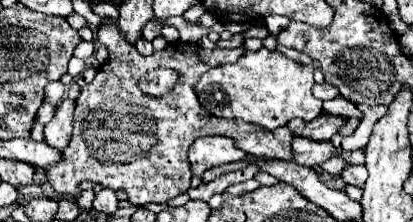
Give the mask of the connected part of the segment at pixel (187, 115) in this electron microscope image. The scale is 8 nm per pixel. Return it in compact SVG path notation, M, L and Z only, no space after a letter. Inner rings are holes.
M104 24L98 30L100 44L108 46L110 58L104 62L96 74L96 78L80 90L76 98L74 110L74 130L68 148L62 150L62 162L54 166L46 166L48 184L60 192L76 196L80 182L90 180L104 188L126 190L128 200L134 206L144 206L148 202L166 202L190 188L190 166L186 164L186 152L194 138L198 136L250 136L250 144L236 144L246 154L258 158L276 158L276 160L292 160L292 134L288 128L278 128L268 132L258 128L256 124L248 124L242 120L220 120L214 116L206 116L204 108L196 100L194 84L198 76L208 72L212 66L232 64L246 50L240 48L214 48L206 50L200 44L190 42L172 42L168 48L154 52L152 56L138 54L136 46L126 42L120 36L118 24ZM154 68L172 68L178 70L178 82L166 96L150 96L138 88L138 80L142 74ZM82 136L98 136L98 160L90 156L90 148L86 148L86 140Z

